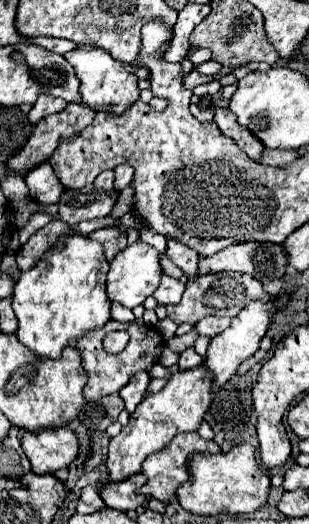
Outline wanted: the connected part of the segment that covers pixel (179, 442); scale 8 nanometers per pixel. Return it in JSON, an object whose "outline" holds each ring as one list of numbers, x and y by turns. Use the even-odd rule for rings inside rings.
{"outline":[[197,432,191,434,179,434,175,436,175,440,171,440,171,444,167,444,167,448,151,454,145,462,143,462,143,474,147,476,147,484,139,490,139,494,147,496,147,498,157,498,161,502,169,502,169,498,175,494,175,490,189,480,189,472,187,472,187,462,189,456,197,454,197,452,221,452,221,448,213,442,213,440,203,440]]}

